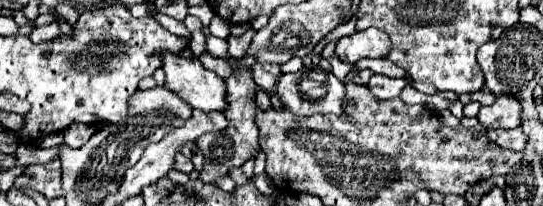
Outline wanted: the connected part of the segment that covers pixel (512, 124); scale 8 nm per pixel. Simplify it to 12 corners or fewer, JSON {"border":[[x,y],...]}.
{"border":[[501,94],[493,106],[481,106],[485,128],[521,126],[517,98]]}

